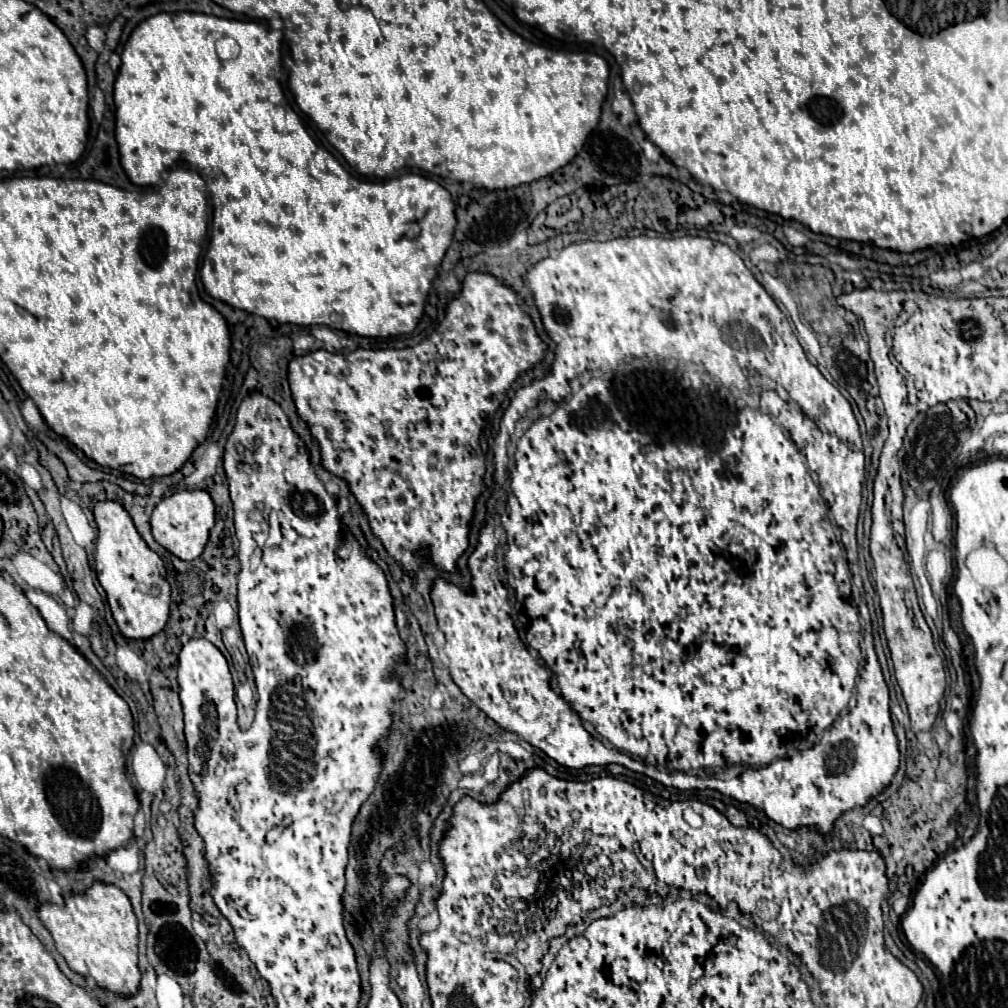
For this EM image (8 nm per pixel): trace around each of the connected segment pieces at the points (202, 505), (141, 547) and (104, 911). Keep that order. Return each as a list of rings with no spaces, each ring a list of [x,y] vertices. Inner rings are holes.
[[[178,491],[162,499],[150,519],[154,539],[172,555],[182,561],[194,561],[200,557],[208,533],[214,527],[214,501],[206,491]]]
[[[96,503],[94,521],[98,525],[96,573],[100,585],[106,591],[106,601],[114,621],[126,639],[150,639],[160,633],[168,621],[170,585],[166,581],[164,563],[154,551],[148,549],[120,503]]]
[[[94,881],[88,889],[78,893],[64,893],[64,905],[56,905],[52,901],[42,903],[36,907],[38,919],[44,923],[44,927],[52,933],[58,953],[66,959],[68,967],[84,977],[94,977],[94,981],[108,991],[114,991],[118,995],[134,995],[140,983],[140,971],[138,971],[138,927],[136,917],[132,913],[130,899],[114,885]]]

